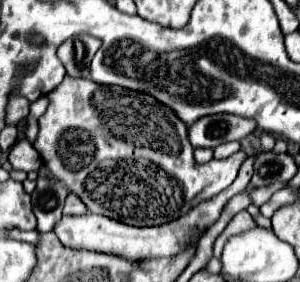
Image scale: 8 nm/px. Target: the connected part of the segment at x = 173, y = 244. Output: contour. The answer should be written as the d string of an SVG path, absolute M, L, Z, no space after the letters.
M250 155L242 163L236 181L228 189L224 189L220 195L212 197L210 201L200 203L200 207L194 207L188 215L184 215L180 219L174 219L172 223L166 223L166 225L160 225L160 227L130 227L130 225L124 225L120 221L108 219L104 215L86 213L86 215L80 215L80 217L62 217L60 223L54 227L54 233L58 235L58 239L66 247L122 255L122 257L132 259L132 261L152 259L152 257L172 257L172 255L180 253L188 243L198 241L198 237L220 217L220 211L224 209L224 205L234 195L242 193L248 187L250 177L252 177L252 171L254 171L254 161L256 161L256 155Z

